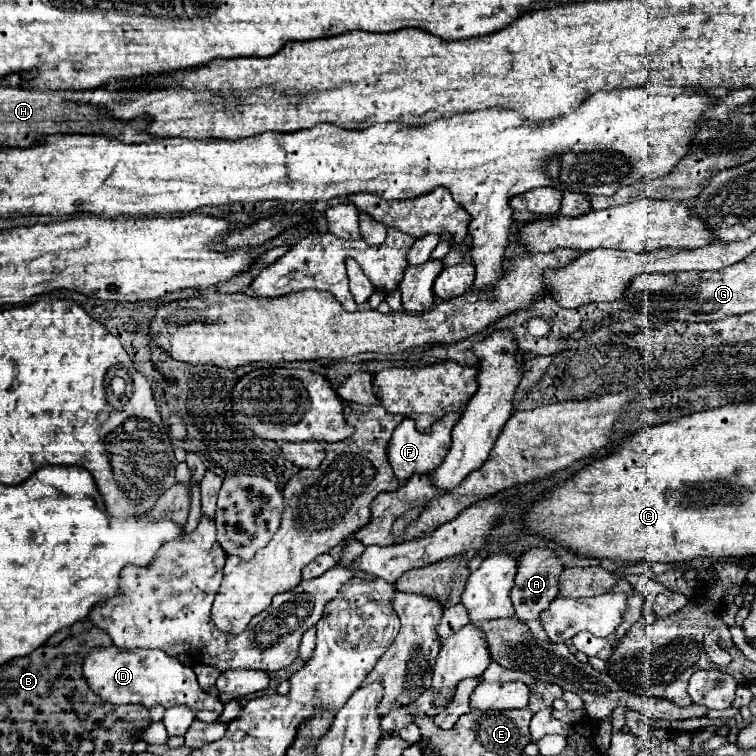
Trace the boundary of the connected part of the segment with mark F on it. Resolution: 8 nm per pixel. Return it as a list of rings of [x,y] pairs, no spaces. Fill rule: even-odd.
[[[462,411],[444,415],[440,421],[434,423],[430,433],[420,433],[416,429],[416,425],[412,423],[412,419],[408,419],[408,417],[394,429],[386,451],[388,451],[388,463],[390,463],[396,479],[400,479],[404,483],[410,475],[414,475],[414,473],[430,473],[444,461],[444,455],[448,453],[448,447],[450,447],[450,431],[456,425],[460,413]]]

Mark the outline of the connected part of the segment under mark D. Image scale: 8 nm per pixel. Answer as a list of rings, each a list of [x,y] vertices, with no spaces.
[[[114,645],[106,649],[96,649],[84,661],[84,677],[92,691],[96,691],[96,695],[108,699],[114,705],[138,703],[148,709],[154,705],[164,705],[166,709],[174,705],[186,705],[192,711],[208,709],[216,713],[222,713],[224,709],[218,697],[212,697],[200,689],[196,675],[188,665],[182,665],[178,657],[170,657],[160,649],[128,651]]]

